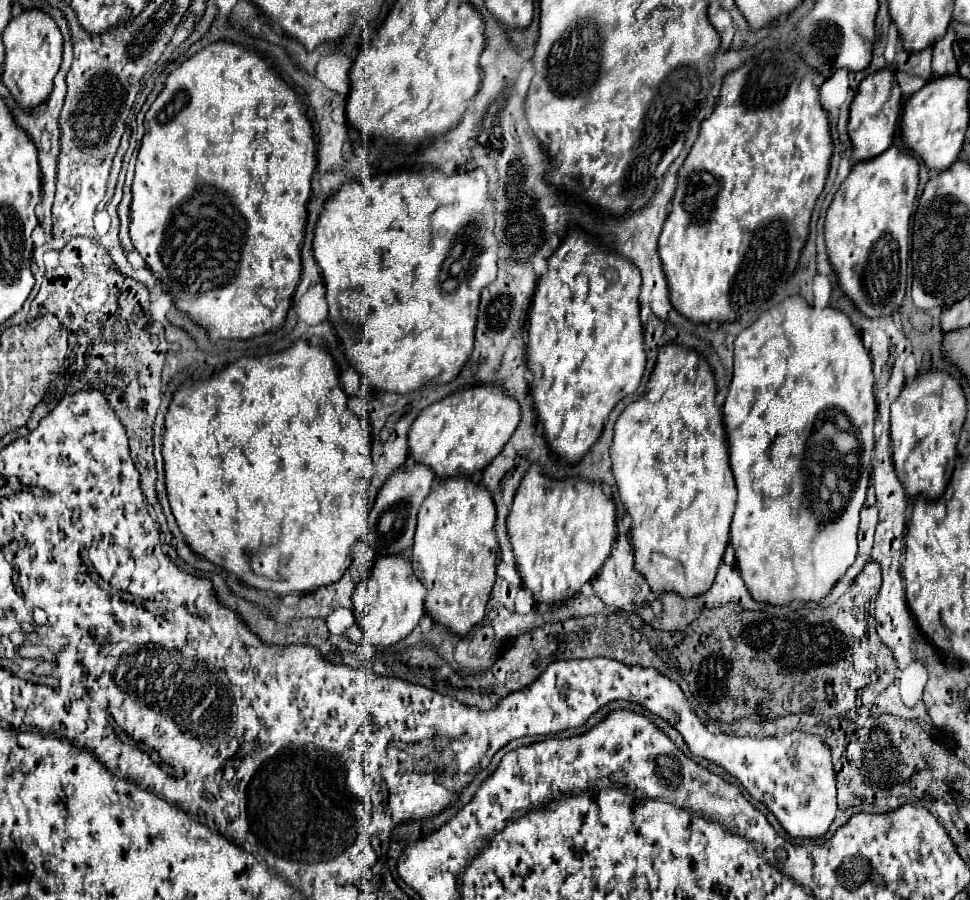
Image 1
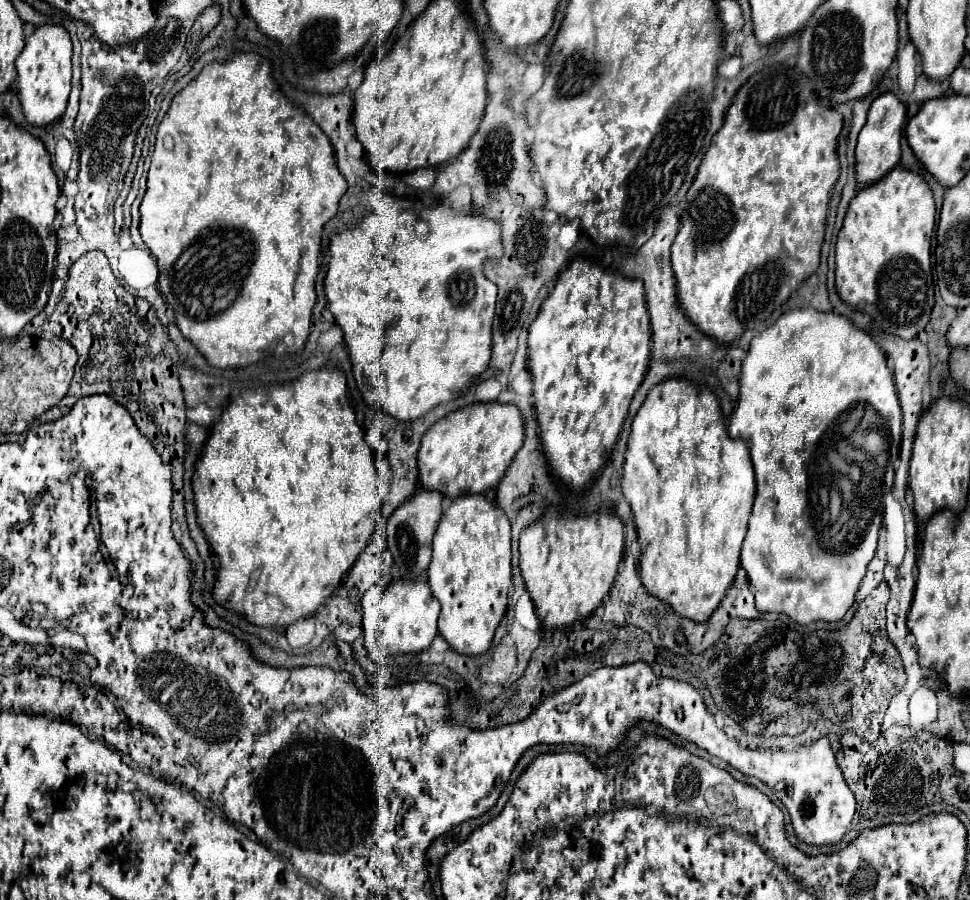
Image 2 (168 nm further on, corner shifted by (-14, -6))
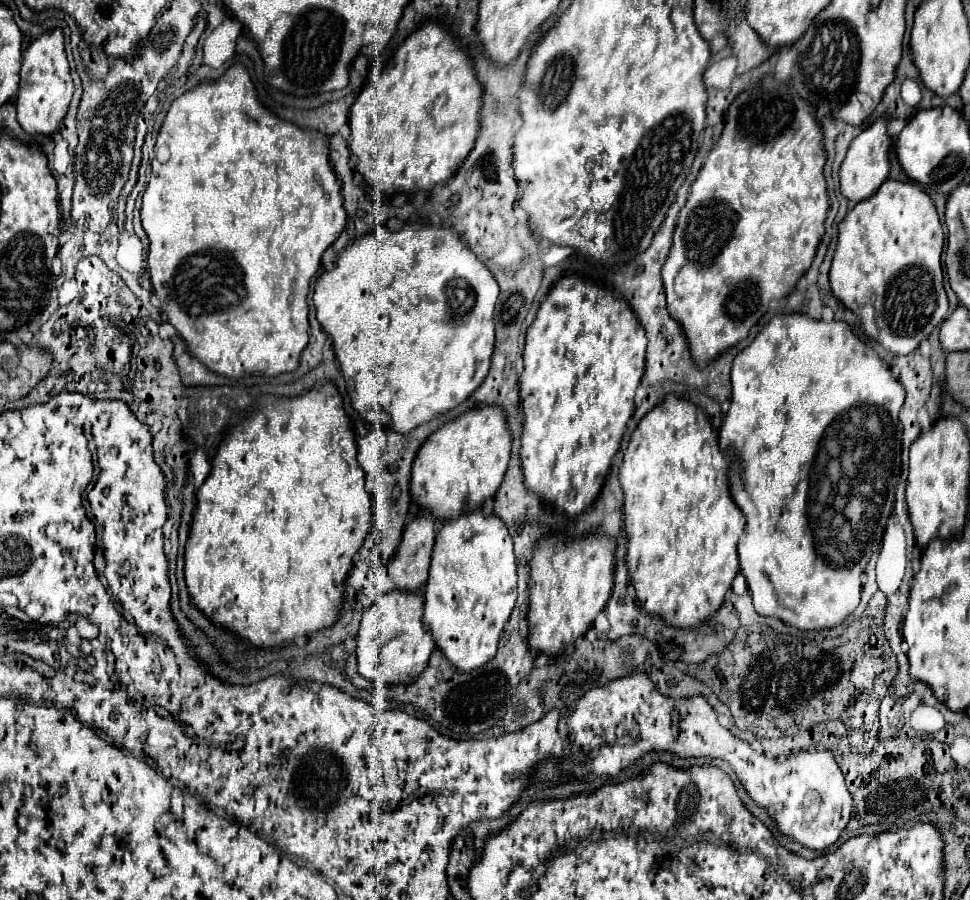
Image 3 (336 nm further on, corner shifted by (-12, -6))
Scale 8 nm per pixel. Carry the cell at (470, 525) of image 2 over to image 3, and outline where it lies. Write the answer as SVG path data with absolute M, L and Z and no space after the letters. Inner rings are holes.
M476 509L472 513L464 513L458 519L450 519L444 523L432 551L432 565L424 593L426 601L422 619L436 647L444 653L448 663L454 665L460 673L478 669L494 659L504 623L508 621L516 605L516 579L518 575L512 537L502 519L496 515L486 517L480 509Z

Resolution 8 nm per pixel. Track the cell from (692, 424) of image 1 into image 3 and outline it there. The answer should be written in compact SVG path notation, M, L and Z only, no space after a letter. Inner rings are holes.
M666 395L662 405L654 407L650 413L644 415L644 419L640 421L640 425L636 427L636 431L632 433L632 439L624 451L624 461L620 465L620 483L624 489L624 531L626 531L626 541L628 541L628 549L626 549L626 565L628 565L628 575L630 575L630 583L636 591L636 601L644 607L644 611L662 617L668 625L672 627L680 627L680 629L698 629L700 625L706 625L706 619L710 619L720 605L724 603L726 593L732 587L732 581L736 577L736 573L740 571L738 567L738 551L736 551L736 543L744 531L744 515L738 509L738 505L730 499L730 491L728 491L728 479L726 479L726 471L728 471L728 457L724 457L718 449L718 439L716 433L708 421L708 417L704 415L702 409L698 409L696 405L692 405L690 401L684 401L676 395Z

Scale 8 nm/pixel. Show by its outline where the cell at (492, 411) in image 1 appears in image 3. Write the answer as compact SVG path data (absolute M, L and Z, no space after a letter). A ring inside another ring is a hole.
M476 407L432 433L420 447L410 477L412 501L436 519L454 519L494 497L510 459L510 431L498 407Z

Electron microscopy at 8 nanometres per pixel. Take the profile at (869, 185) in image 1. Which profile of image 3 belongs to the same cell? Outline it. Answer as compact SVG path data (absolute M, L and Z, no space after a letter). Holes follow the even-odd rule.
M886 179L870 199L860 201L838 227L838 245L830 267L830 287L846 309L862 323L864 335L894 355L912 353L948 313L942 273L944 231L932 199L916 183Z

